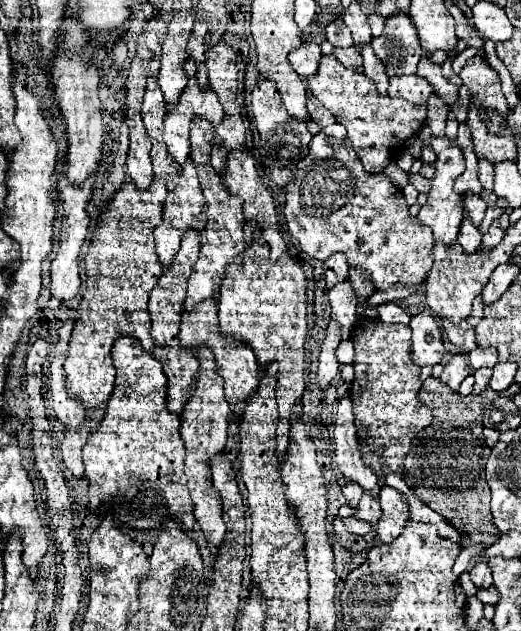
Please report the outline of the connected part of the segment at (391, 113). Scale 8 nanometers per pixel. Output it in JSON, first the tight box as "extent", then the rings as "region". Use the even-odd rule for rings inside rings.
{"extent":[308,56,426,172],"region":[[[322,56],[318,74],[308,80],[314,98],[326,106],[338,124],[348,130],[348,138],[368,172],[384,172],[384,168],[406,148],[408,140],[418,136],[422,124],[426,122],[426,106],[414,106],[406,100],[380,96],[374,82],[370,82],[362,72],[350,70],[338,62],[338,58]]]}

